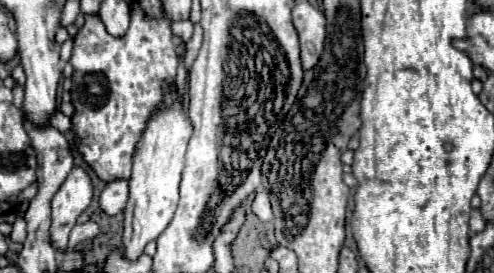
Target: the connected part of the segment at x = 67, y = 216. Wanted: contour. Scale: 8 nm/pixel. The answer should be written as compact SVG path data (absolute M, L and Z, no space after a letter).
M74 167L58 193L52 199L52 245L60 251L66 249L68 233L76 225L78 215L90 205L94 187L90 175L82 167Z

